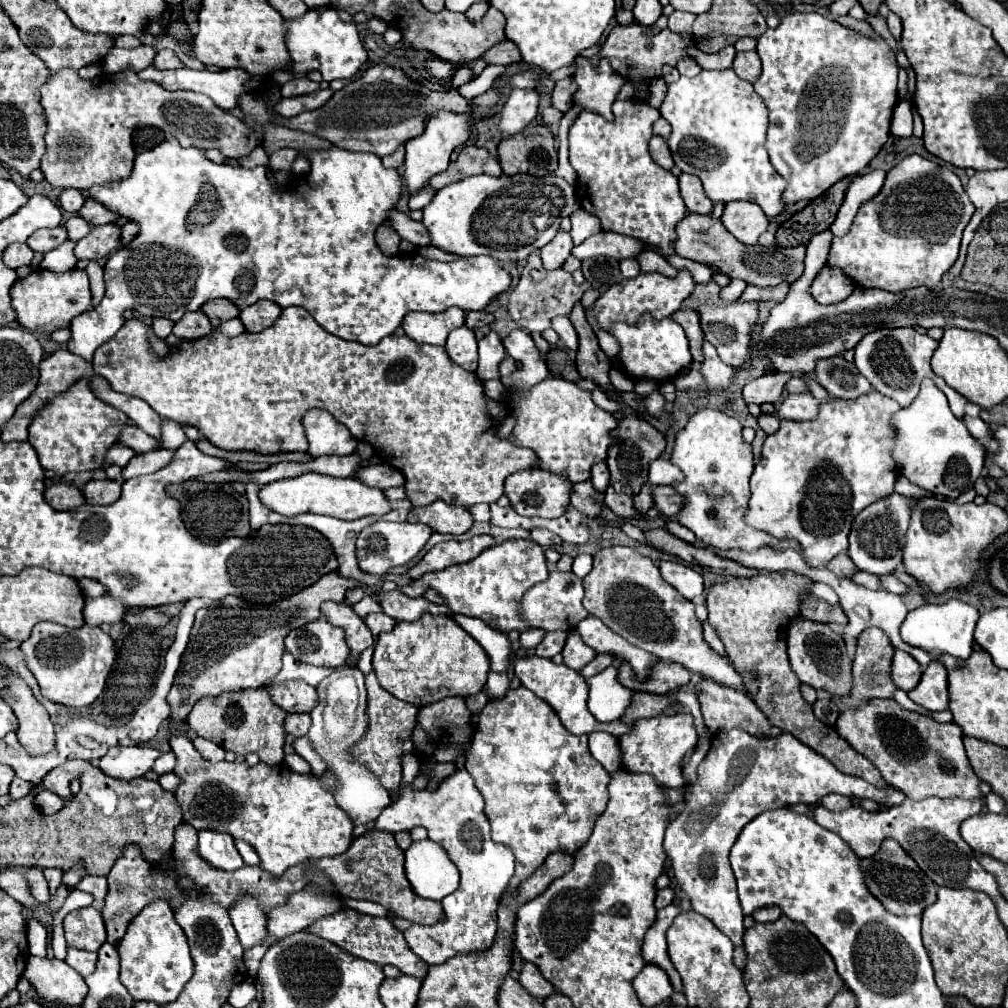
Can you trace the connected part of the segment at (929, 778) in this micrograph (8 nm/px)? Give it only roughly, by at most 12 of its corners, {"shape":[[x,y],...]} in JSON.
{"shape":[[896,701],[836,729],[910,799],[984,797],[956,723]]}

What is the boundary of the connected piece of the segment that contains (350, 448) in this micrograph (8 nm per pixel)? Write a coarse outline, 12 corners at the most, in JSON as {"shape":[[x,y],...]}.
{"shape":[[322,409],[304,417],[308,453],[350,455],[358,441]]}

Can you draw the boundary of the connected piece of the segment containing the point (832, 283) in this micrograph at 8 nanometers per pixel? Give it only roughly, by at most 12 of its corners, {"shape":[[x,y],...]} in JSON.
{"shape":[[824,265],[812,281],[822,305],[844,301],[854,281],[838,267]]}

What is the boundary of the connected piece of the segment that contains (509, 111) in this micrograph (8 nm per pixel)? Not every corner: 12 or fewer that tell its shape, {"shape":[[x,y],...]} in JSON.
{"shape":[[512,89],[498,125],[520,133],[538,115],[536,89]]}

